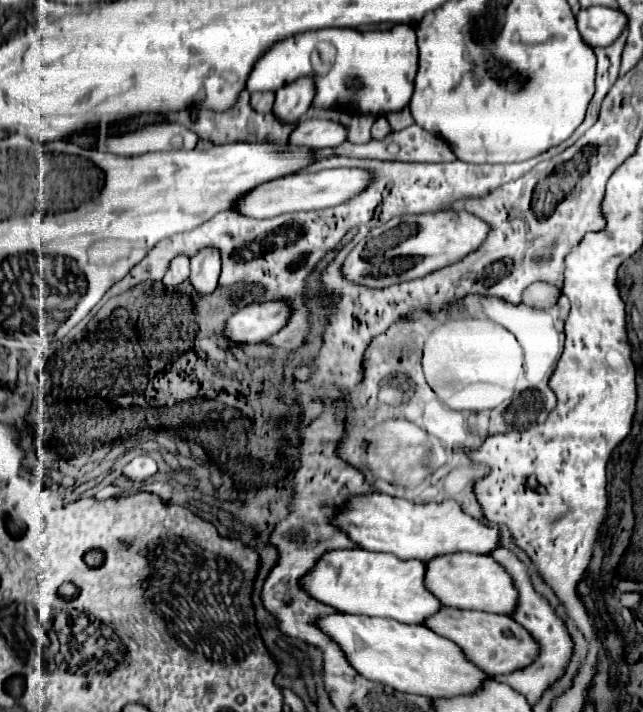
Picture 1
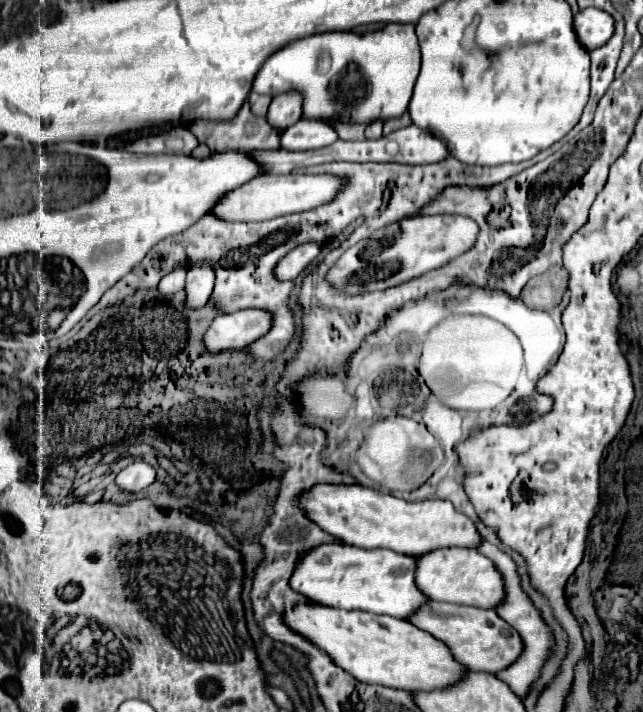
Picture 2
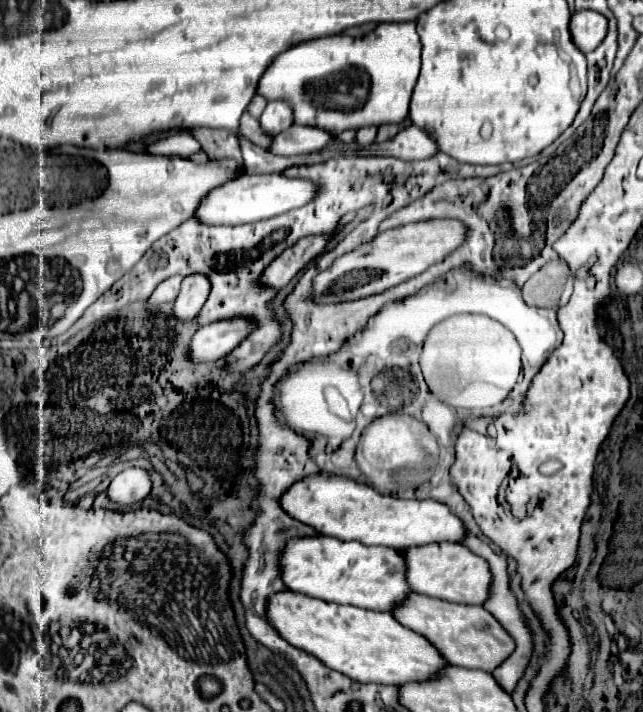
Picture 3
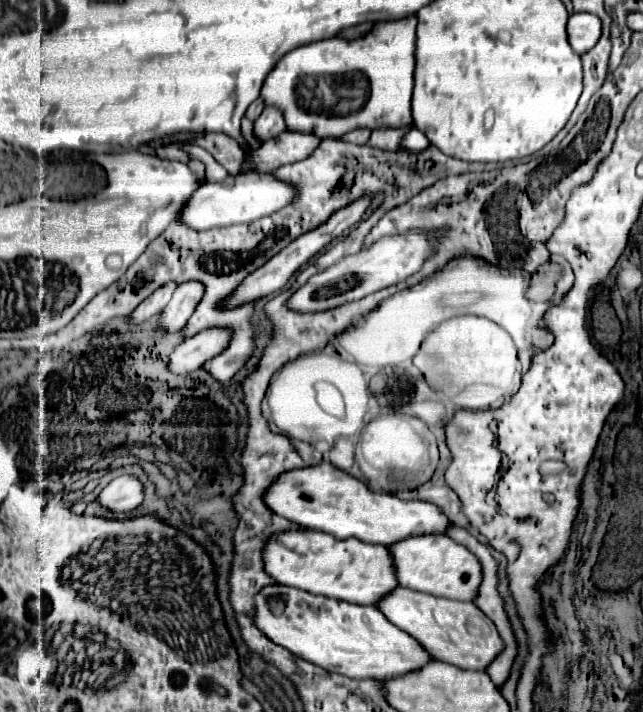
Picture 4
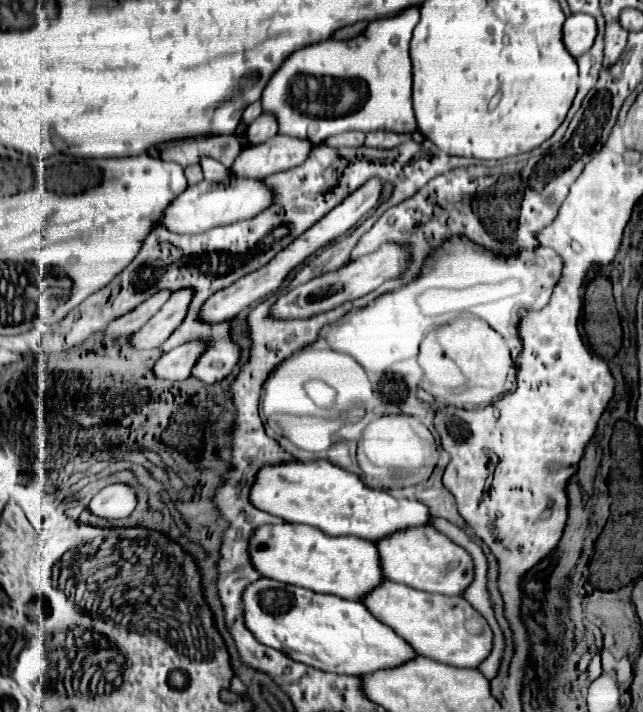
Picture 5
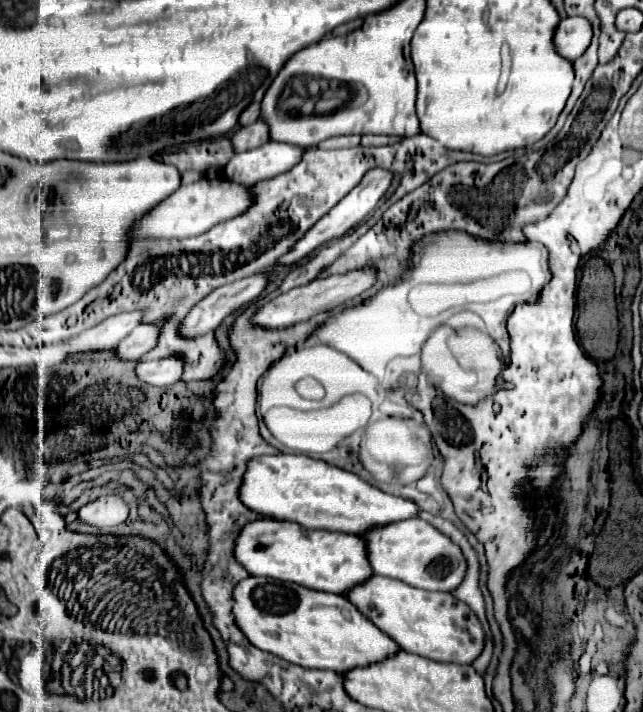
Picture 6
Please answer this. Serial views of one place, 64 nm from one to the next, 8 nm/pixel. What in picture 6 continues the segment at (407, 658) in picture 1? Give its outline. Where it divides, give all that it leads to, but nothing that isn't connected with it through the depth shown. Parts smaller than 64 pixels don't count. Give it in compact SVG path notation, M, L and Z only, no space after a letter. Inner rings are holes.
M248 578L234 588L232 612L238 628L248 640L266 652L272 652L304 668L348 672L348 668L366 668L392 652L400 652L386 632L376 628L346 596L310 590L292 582L270 578Z

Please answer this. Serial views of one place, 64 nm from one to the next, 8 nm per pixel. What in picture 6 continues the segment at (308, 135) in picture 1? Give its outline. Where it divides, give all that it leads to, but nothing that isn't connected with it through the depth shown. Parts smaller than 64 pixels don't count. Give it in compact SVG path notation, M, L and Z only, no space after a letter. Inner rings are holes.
M268 140L260 148L252 148L248 152L236 154L226 166L224 176L238 184L256 184L264 178L274 178L276 174L288 172L288 168L296 166L302 160L304 148Z

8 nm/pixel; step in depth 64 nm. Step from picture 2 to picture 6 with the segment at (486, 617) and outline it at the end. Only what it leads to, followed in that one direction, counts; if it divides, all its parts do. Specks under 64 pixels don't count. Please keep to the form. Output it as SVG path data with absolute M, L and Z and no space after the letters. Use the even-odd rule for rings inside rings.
M372 576L360 588L348 592L348 600L358 606L362 614L372 618L372 622L394 638L402 650L452 664L472 664L484 650L484 628L478 616L464 604L446 592L428 592L412 588L400 580L390 580L386 576Z

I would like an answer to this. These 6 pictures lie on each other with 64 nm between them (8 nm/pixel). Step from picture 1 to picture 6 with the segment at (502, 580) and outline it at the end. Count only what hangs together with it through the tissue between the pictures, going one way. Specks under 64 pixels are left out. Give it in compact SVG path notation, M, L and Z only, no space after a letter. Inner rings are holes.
M420 518L376 528L362 538L368 544L368 560L372 564L374 574L402 580L414 588L434 592L454 592L460 582L464 582L468 568L460 548L452 540L448 540L448 536L440 534L436 528L432 528Z

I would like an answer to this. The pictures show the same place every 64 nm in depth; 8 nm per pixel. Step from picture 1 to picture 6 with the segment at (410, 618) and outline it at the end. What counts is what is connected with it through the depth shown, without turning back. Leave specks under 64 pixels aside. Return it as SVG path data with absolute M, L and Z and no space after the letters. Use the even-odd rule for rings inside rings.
M256 520L246 524L236 540L236 560L252 576L268 576L340 596L346 596L352 588L374 576L368 562L366 542L360 536L326 530L304 530L304 526L296 522L284 520Z

